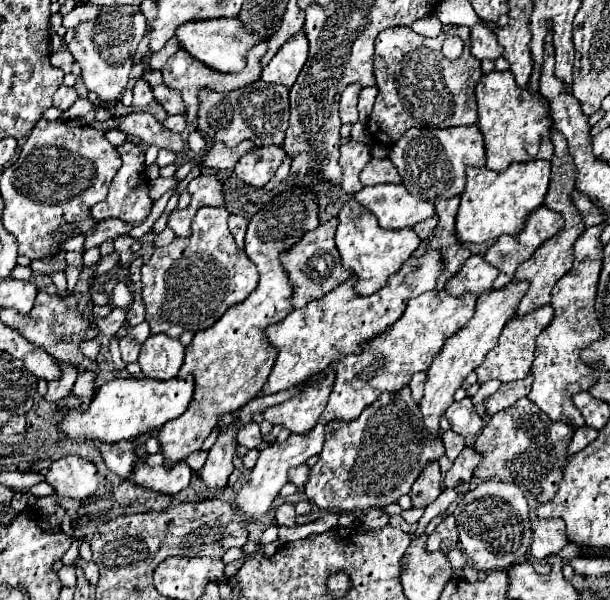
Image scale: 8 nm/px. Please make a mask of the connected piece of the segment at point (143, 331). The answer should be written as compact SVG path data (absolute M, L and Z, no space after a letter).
M146 321L140 323L140 325L136 325L136 327L128 327L128 325L124 323L124 325L120 327L118 335L120 335L120 337L124 337L124 335L134 335L140 343L144 343L144 341L150 337L150 327L148 327Z

